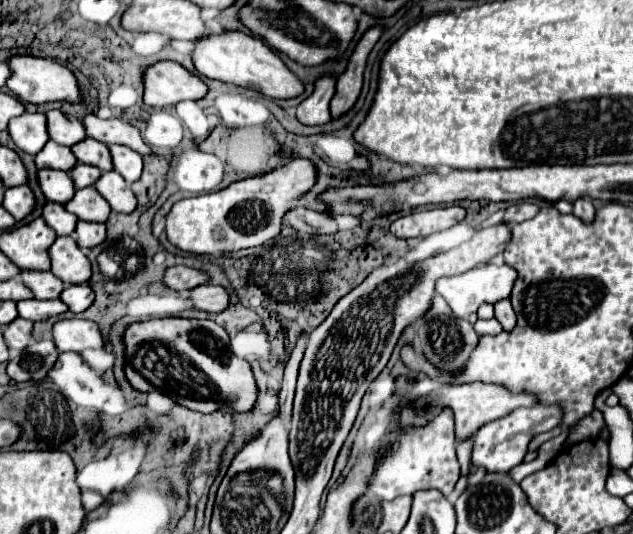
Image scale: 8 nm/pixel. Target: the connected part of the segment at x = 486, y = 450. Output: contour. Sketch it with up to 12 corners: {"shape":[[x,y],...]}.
{"shape":[[556,406],[516,408],[474,434],[474,466],[510,472],[536,434],[562,422]]}

